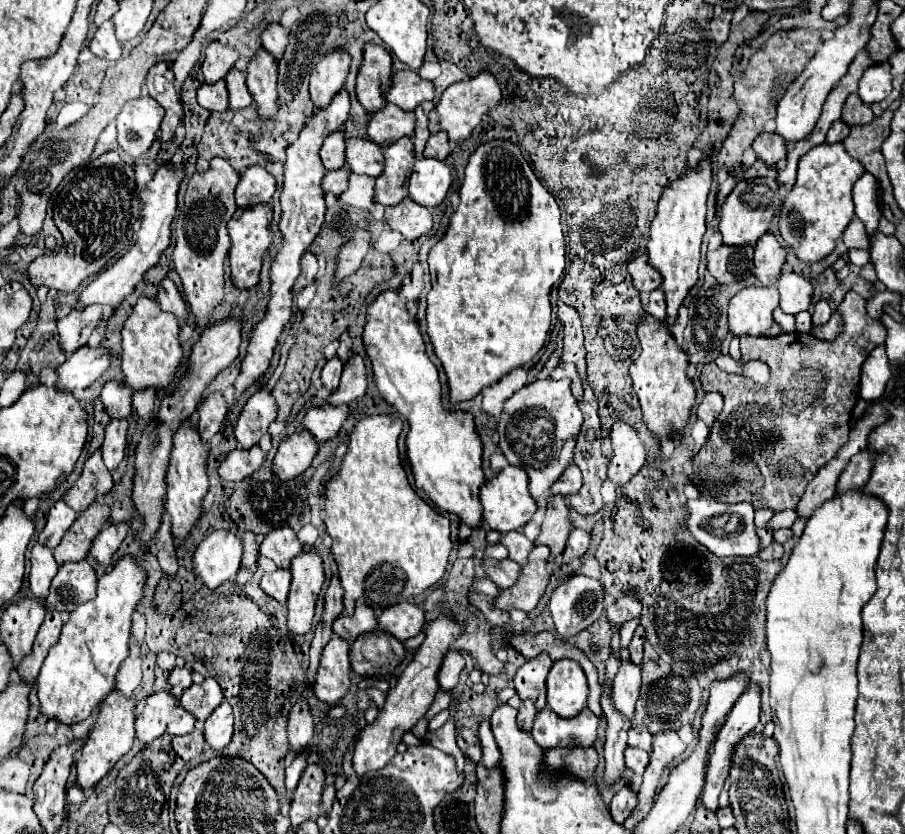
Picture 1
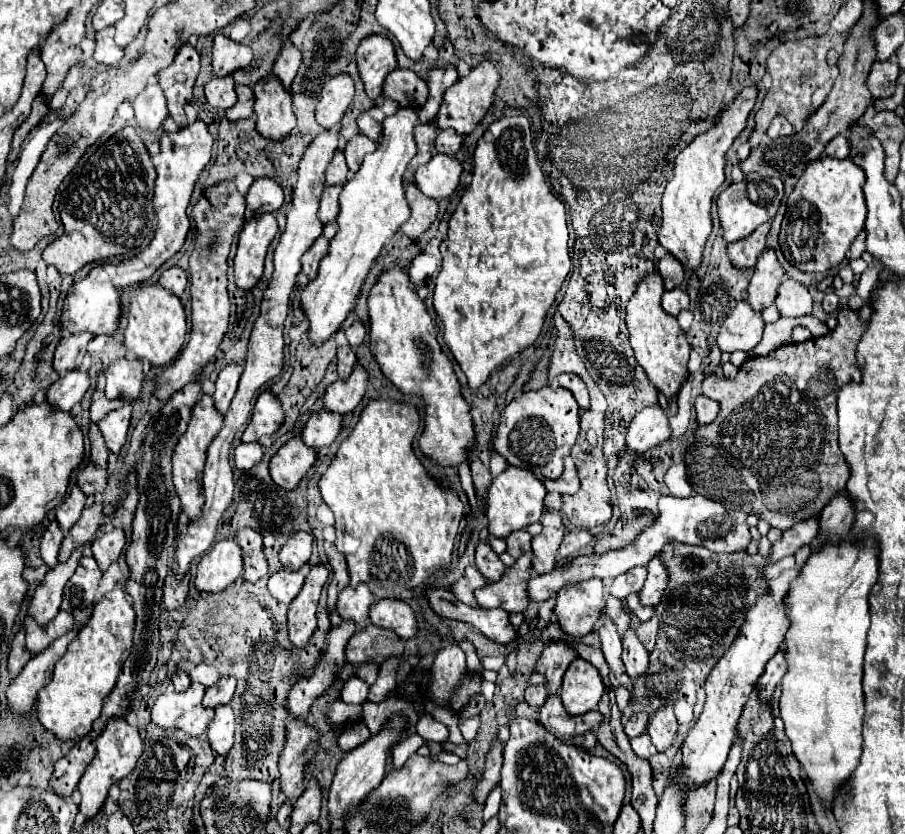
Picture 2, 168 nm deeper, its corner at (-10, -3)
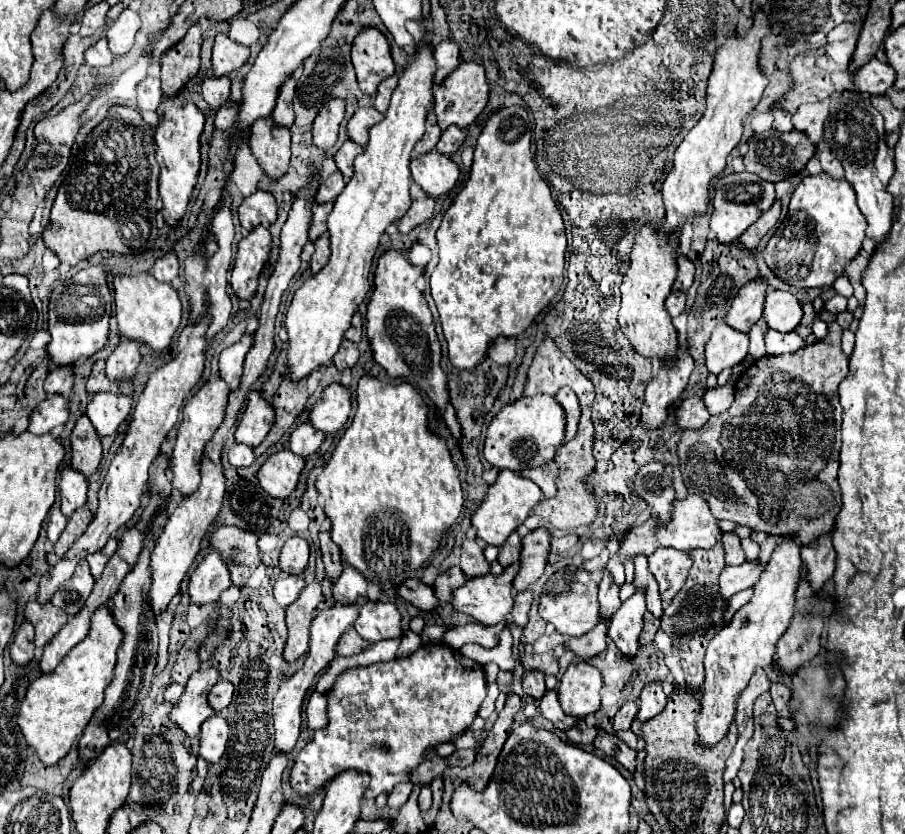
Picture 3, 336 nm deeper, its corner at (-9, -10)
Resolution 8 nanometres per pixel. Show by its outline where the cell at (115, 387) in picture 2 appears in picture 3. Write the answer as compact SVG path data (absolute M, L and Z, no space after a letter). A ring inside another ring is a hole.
M121 338L119 346L113 350L113 354L107 358L105 374L111 380L133 380L137 366L141 362L139 344L127 338Z

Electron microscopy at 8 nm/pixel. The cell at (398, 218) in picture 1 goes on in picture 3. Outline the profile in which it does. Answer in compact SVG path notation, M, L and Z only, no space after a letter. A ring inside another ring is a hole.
M415 182L411 184L411 200L413 200L413 204L411 204L409 212L397 222L397 228L401 234L409 234L419 224L431 220L433 212L435 212L435 200L429 198Z

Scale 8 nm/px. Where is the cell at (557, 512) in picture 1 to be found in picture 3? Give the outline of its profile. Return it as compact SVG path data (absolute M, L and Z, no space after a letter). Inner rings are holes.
M543 526L523 538L521 570L513 580L513 588L517 592L529 588L533 582L537 582L541 578L545 564L547 564L549 550L551 550L551 534Z

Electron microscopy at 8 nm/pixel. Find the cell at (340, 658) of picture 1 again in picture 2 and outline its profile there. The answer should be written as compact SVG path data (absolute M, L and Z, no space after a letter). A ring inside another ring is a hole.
M342 621L340 625L330 627L326 637L326 649L322 651L320 661L298 683L294 683L288 693L286 711L290 717L306 717L314 699L318 699L332 685L334 677L346 663L344 649L356 629L358 627L354 625L354 621Z

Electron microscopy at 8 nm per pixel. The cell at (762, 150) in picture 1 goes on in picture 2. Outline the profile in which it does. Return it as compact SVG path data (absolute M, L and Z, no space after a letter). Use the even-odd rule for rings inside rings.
M776 115L766 133L768 133L768 137L784 137L784 135L792 135L794 127L784 115Z

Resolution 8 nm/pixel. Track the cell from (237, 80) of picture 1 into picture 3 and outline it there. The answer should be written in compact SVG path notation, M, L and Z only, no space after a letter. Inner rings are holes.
M229 100L229 102L225 104L225 108L221 106L221 110L217 112L217 116L215 116L215 128L229 132L229 130L235 126L237 112L239 112L239 102Z

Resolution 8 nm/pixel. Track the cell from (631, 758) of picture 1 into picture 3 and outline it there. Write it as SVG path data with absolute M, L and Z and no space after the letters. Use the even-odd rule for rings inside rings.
M625 730L625 732L617 732L617 736L629 746L629 748L633 748L633 750L645 750L645 740L643 738L639 738L639 736L635 736L631 730Z

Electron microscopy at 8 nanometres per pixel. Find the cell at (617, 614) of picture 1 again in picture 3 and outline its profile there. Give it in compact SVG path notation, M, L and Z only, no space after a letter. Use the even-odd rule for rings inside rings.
M657 548L649 556L649 572L655 576L661 592L661 600L669 602L685 584L691 568L691 558L687 552L673 548Z

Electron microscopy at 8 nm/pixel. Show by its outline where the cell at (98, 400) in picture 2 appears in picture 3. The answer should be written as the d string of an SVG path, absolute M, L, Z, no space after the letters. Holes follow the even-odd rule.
M97 360L87 380L87 394L93 396L93 392L109 392L109 386L111 386L111 380L107 380L105 376L105 362Z

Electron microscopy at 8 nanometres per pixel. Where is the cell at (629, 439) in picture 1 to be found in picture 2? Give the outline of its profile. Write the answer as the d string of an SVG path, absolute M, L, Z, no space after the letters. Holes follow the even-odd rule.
M676 397L668 399L668 409L660 407L658 403L652 407L644 407L630 421L630 427L626 433L626 447L630 451L642 453L642 451L666 441L670 437L668 417L676 415L676 411L678 411Z

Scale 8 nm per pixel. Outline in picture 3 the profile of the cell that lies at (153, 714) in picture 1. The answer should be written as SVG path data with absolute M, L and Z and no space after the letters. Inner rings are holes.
M215 668L199 670L189 678L183 696L173 704L169 718L187 736L199 736L201 724L215 714L215 710L207 704L207 694L217 682L219 672Z

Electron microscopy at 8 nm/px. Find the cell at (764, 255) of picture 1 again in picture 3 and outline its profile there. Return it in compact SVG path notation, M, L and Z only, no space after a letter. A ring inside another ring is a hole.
M765 278L747 282L735 296L731 310L725 316L725 322L741 332L749 332L749 328L763 316L765 290L767 290Z

